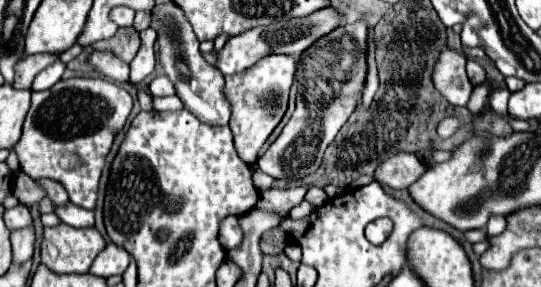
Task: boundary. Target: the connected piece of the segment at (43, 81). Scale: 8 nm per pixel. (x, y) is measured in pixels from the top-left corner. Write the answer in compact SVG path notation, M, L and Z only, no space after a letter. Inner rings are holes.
M56 61L54 65L46 67L42 73L36 75L34 83L32 83L32 91L42 91L46 87L52 87L54 83L58 83L62 79L62 73L64 73L66 65L62 61Z

